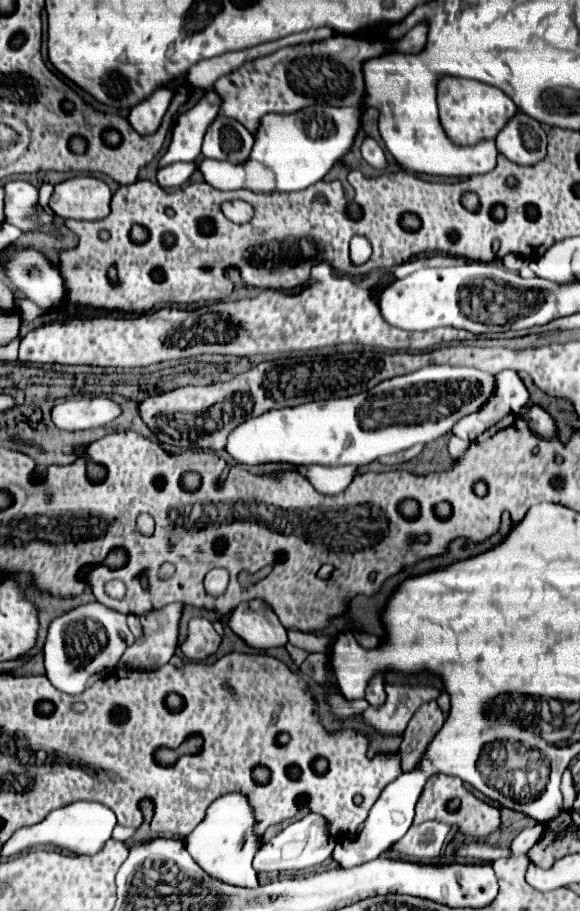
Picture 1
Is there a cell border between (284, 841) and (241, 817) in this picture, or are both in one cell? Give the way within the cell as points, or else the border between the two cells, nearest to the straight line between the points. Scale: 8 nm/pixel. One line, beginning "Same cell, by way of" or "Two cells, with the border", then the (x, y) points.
Two cells, with the border (260, 839), (258, 849), (256, 849), (256, 854), (252, 861), (253, 868), (260, 875)

